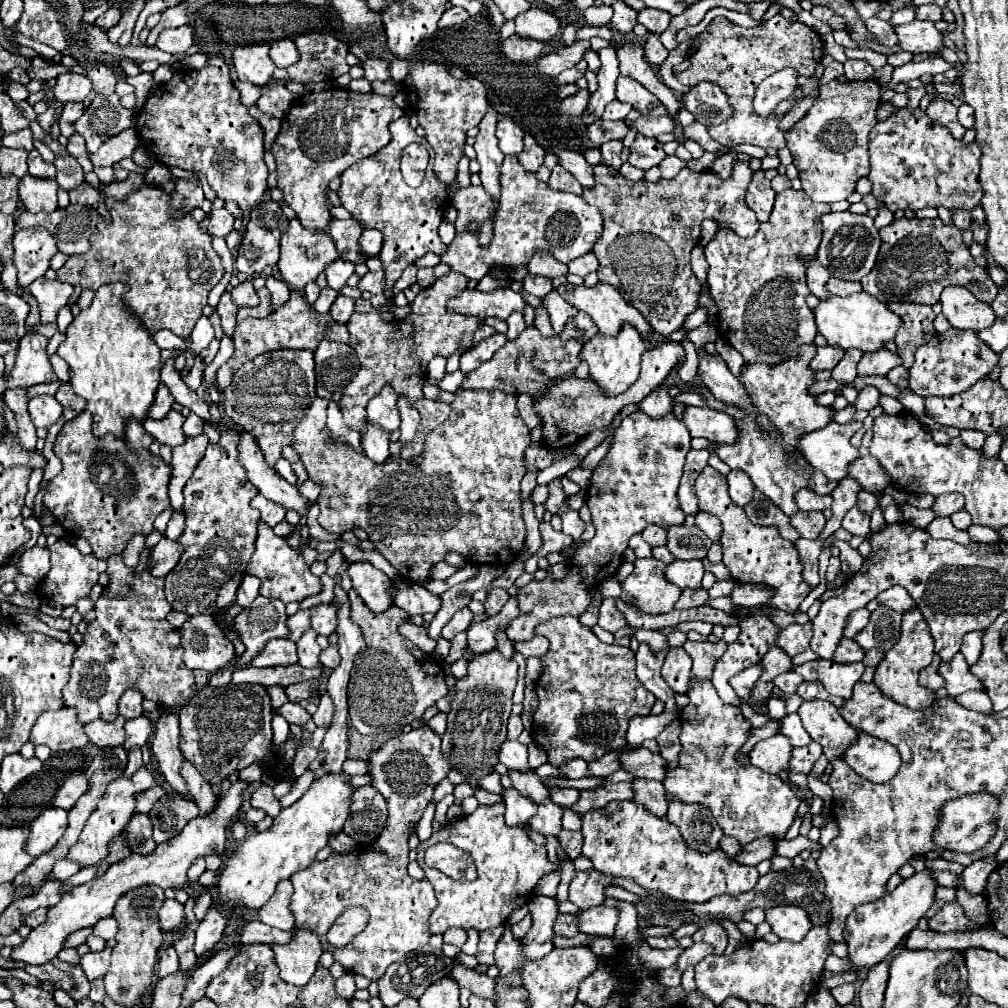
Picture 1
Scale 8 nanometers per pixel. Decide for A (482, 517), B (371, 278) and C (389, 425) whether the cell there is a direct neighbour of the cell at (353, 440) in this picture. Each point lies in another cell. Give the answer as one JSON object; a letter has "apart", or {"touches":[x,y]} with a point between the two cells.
{"A":{"touches":[333,436]},"B":"apart","C":"apart"}

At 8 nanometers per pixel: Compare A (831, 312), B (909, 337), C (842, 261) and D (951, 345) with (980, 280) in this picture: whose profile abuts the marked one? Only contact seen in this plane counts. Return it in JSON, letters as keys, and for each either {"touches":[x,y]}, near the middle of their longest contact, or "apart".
{"A":{"touches":[875,297]},"B":{"touches":[910,302]},"C":{"touches":[876,257]},"D":"apart"}

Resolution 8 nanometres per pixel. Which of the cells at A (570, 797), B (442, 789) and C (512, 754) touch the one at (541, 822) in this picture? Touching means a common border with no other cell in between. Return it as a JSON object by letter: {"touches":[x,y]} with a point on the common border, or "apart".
{"A":{"touches":[557,803]},"B":"apart","C":"apart"}

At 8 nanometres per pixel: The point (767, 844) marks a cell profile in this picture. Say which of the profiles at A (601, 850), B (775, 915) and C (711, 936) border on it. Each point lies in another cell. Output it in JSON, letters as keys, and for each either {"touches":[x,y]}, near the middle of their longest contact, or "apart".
{"A":{"touches":[743,864]},"B":"apart","C":"apart"}

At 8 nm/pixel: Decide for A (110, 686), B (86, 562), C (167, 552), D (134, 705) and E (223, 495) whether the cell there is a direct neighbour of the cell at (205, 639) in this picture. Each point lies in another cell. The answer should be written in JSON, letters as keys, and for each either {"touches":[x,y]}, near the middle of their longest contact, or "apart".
{"A":{"touches":[183,654]},"B":"apart","C":"apart","D":"apart","E":{"touches":[202,613]}}

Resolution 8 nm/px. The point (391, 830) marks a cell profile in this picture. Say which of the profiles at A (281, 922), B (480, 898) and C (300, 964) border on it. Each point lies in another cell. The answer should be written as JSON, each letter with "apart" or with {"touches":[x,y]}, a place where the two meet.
{"A":{"touches":[290,903]},"B":{"touches":[434,907]},"C":{"touches":[313,933]}}

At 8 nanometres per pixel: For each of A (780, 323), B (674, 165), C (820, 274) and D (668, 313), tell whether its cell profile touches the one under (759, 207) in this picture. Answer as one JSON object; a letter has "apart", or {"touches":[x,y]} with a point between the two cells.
{"A":{"touches":[771,210]},"B":"apart","C":"apart","D":{"touches":[747,204]}}

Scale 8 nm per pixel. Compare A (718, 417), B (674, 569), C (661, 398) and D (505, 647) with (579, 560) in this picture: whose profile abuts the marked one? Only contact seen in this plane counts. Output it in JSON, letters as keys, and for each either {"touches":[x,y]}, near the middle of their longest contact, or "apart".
{"A":{"touches":[686,428]},"B":"apart","C":{"touches":[652,417]},"D":{"touches":[508,637]}}

